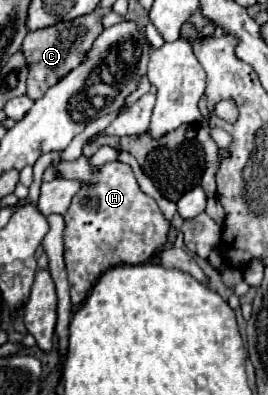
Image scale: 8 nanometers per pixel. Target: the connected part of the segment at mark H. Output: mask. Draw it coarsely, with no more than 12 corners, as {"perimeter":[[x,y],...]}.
{"perimeter":[[58,165],[92,183],[64,215],[72,305],[104,271],[146,263],[170,221],[130,165],[92,175]]}

